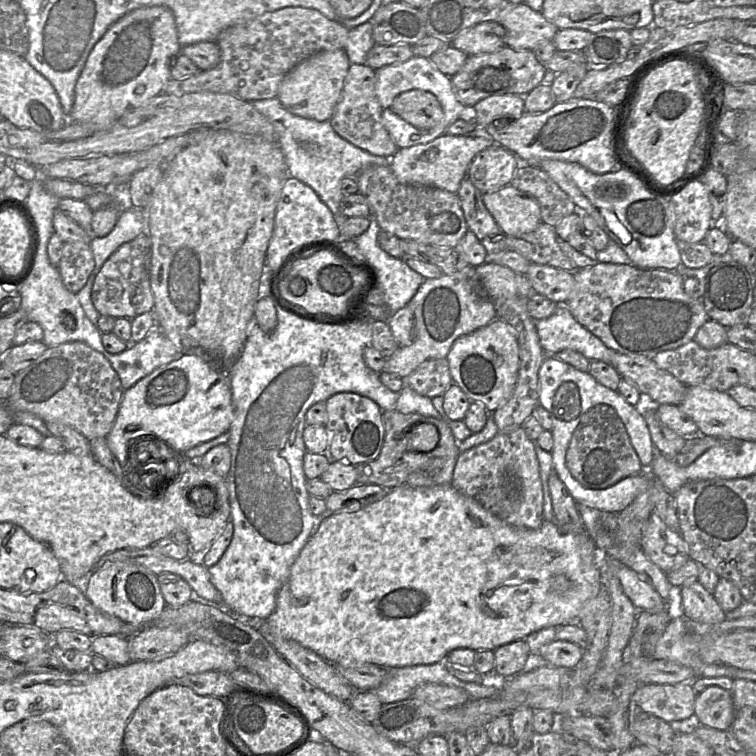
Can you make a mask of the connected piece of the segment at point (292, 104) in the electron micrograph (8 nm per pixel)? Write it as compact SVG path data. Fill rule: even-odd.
M343 49L320 51L304 59L282 79L277 98L292 114L317 121L329 121L341 98L344 79L351 63Z

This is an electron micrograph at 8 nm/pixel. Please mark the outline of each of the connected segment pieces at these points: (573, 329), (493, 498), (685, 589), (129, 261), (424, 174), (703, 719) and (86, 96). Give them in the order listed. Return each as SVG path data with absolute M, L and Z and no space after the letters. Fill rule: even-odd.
M557 304L550 317L537 320L536 330L539 343L548 355L569 349L581 353L588 360L611 364L613 355L618 353L577 322L565 304Z
M521 427L511 431L498 431L491 440L459 454L451 486L475 499L486 510L510 525L527 529L539 528L543 522L543 492L534 443Z
M697 581L682 586L680 594L685 617L707 624L721 623L726 619L725 611L714 596Z
M147 233L122 244L103 264L91 293L92 302L100 315L130 320L143 313L152 313L154 297L150 284L152 242Z
M481 132L464 136L444 133L429 143L398 149L390 158L389 166L401 183L434 186L457 193L461 182L467 177L473 158L493 144L495 143Z
M710 686L695 699L695 721L702 726L730 730L735 710L732 693L718 686Z
M164 6L142 7L128 12L112 24L93 46L75 85L75 100L68 119L71 122L109 126L128 109L144 105L159 95L171 78L171 66L181 54L177 27L172 11Z

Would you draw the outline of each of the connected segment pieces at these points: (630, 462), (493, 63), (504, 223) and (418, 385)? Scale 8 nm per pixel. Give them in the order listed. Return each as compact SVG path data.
M603 403L592 406L582 415L566 452L566 465L572 476L589 489L608 488L644 469L618 413Z
M507 45L501 49L479 55L469 55L462 69L451 77L454 91L466 108L472 108L480 100L505 94L527 95L550 77L542 64L530 50L517 50Z
M511 185L484 194L483 203L506 236L519 237L542 222L537 200Z
M447 358L427 360L402 379L404 385L430 399L443 396L447 388L453 383Z

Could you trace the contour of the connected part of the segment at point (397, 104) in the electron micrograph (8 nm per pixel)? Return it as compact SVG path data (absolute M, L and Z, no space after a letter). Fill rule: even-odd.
M420 89L399 94L389 109L418 129L432 129L443 119L443 109L437 97Z

